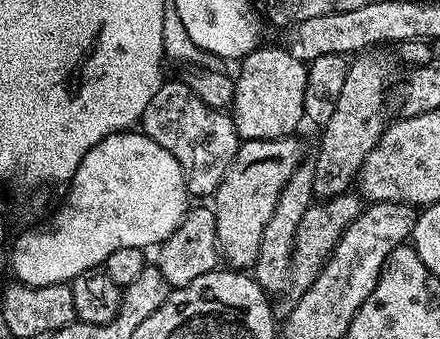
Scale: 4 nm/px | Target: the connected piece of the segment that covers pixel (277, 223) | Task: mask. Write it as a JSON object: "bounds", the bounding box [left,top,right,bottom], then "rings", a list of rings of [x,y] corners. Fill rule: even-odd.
{"bounds":[254,164,314,295],"rings":[[[300,164],[294,171],[294,175],[290,175],[286,187],[282,187],[282,195],[278,195],[278,207],[274,207],[274,215],[270,215],[270,223],[266,223],[266,231],[262,231],[262,243],[254,266],[254,276],[257,283],[269,295],[280,295],[287,290],[288,276],[292,270],[294,235],[298,235],[298,223],[302,223],[302,215],[306,215],[308,208],[314,204],[313,187],[312,165]]]}

